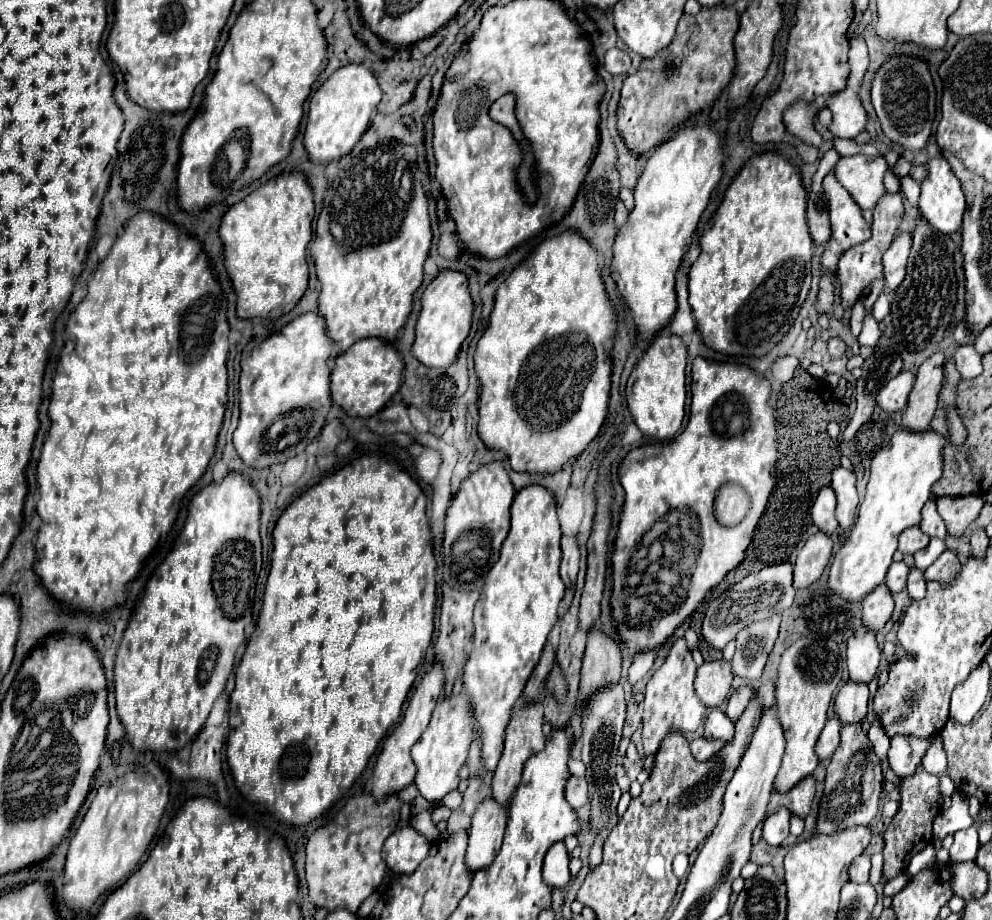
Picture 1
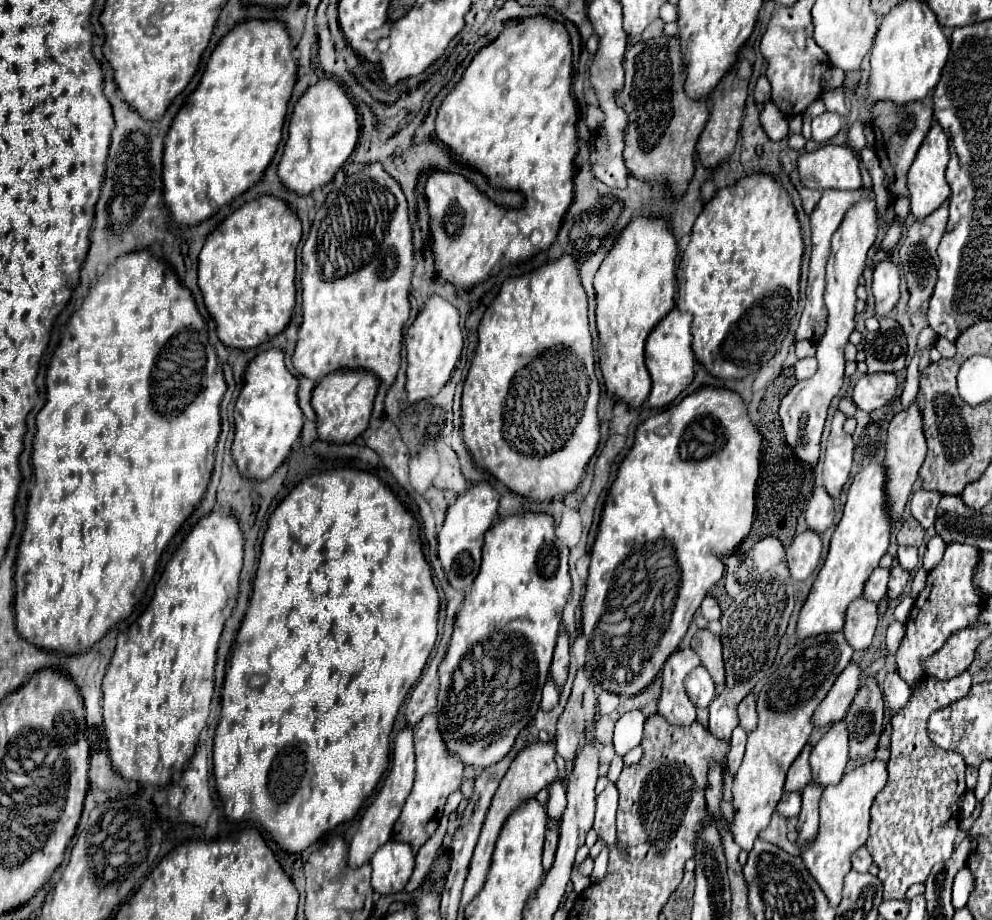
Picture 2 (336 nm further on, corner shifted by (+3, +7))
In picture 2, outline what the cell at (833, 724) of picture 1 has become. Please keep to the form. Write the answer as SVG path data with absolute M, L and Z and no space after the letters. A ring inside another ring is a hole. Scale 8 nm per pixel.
M808 743L802 749L802 753L798 755L798 759L794 761L794 765L790 767L788 777L786 777L786 785L784 785L786 791L800 791L806 785L806 781L812 779L812 771L810 771L810 763L808 763L810 751L812 751L812 745Z

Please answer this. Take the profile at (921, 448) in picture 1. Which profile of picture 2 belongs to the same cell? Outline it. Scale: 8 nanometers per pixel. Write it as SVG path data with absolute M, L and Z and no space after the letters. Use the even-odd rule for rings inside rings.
M870 463L856 473L848 489L848 501L844 505L844 515L832 535L826 563L820 569L810 589L810 595L800 611L798 629L796 629L798 639L806 639L818 633L840 631L844 627L848 605L862 595L864 583L868 581L870 573L878 567L882 555L888 551L892 519L888 511L886 483L888 483L886 467L880 463Z

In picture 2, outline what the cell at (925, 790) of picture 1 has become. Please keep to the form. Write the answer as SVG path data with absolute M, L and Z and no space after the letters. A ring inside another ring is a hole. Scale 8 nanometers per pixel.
M962 673L950 681L940 681L936 677L928 677L926 685L918 689L918 693L912 693L906 709L902 713L896 713L892 717L892 743L890 743L890 761L888 761L888 783L886 787L876 795L874 805L870 809L870 837L866 841L866 849L870 851L874 863L878 865L880 873L878 879L884 885L884 899L904 899L904 893L914 883L924 883L930 875L930 869L936 863L942 863L950 859L954 851L954 839L958 833L958 821L960 821L960 809L958 801L960 795L966 791L964 783L964 771L966 763L958 753L938 749L926 729L928 717L936 709L944 709L958 697L964 697L972 685L970 673Z

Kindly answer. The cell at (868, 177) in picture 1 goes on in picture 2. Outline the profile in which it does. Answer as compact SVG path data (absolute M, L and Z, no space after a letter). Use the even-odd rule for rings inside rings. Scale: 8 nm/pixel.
M826 145L820 147L812 153L802 153L798 157L798 171L800 171L800 179L802 185L808 189L858 189L862 187L862 179L860 179L860 159L856 157L856 153L846 147L846 145Z

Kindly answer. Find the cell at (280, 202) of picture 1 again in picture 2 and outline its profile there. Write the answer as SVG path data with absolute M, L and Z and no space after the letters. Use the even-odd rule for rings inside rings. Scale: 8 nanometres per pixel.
M274 195L244 203L208 235L198 261L198 285L224 345L252 349L288 325L296 301L294 261L300 237L300 217Z

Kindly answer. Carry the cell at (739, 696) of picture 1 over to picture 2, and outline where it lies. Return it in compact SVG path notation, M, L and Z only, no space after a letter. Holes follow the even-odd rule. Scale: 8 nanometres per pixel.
M748 693L740 705L738 705L738 717L740 717L740 727L744 731L752 731L756 727L756 721L758 721L758 713L756 713L756 695L754 693Z

